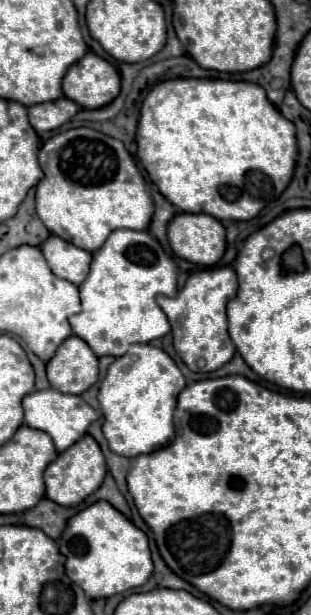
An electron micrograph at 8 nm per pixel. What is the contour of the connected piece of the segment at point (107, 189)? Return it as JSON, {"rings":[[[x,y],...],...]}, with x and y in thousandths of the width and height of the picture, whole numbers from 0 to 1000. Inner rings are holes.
{"rings":[[[232,208],[199,218],[167,221],[129,244],[129,270],[141,293],[116,302],[116,345],[161,380],[238,393],[238,400],[309,410],[328,403],[354,377],[379,371],[469,374],[495,345],[489,319],[469,312],[463,289],[412,250],[399,234],[373,224],[354,224],[296,208]]]}

